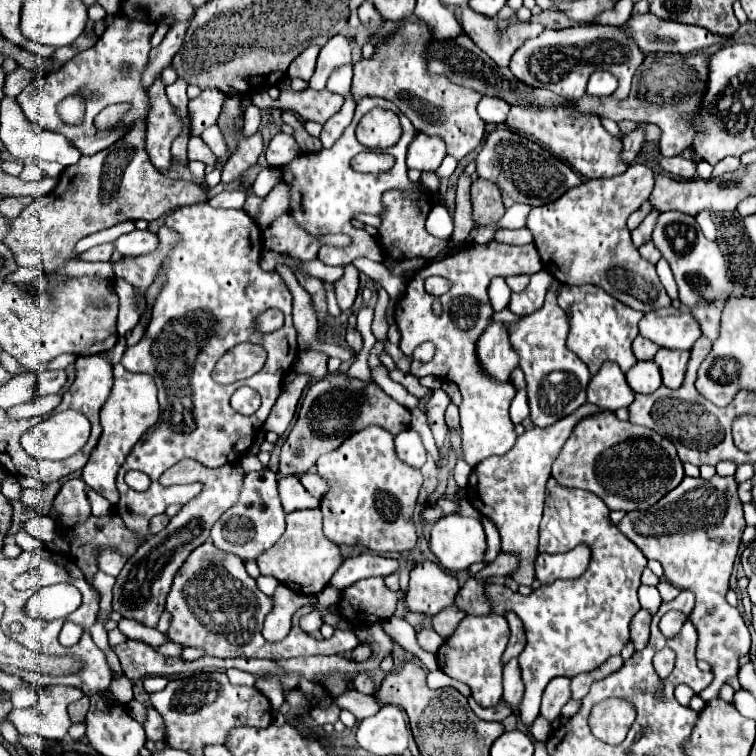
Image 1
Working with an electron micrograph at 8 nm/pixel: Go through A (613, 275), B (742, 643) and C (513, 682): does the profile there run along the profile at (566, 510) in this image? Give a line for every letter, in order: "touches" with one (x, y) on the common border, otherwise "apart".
A: apart
B: touches (631, 541)
C: touches (523, 684)

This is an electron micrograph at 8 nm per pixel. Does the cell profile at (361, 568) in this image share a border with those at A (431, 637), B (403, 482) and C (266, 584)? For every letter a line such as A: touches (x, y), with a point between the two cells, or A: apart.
A: apart
B: touches (378, 553)
C: apart

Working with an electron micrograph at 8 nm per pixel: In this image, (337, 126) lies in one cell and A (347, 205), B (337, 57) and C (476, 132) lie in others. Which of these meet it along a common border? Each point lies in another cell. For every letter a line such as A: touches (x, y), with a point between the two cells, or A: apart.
A: touches (345, 128)
B: apart
C: touches (353, 95)

